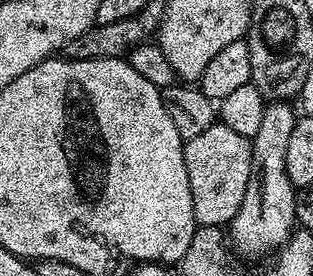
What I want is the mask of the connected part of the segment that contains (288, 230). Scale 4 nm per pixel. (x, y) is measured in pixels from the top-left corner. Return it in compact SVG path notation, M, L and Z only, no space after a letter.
M271 101L264 106L261 113L261 129L251 141L251 173L249 189L245 191L245 201L237 211L237 217L229 225L229 239L234 250L255 259L258 255L270 256L279 250L291 238L297 227L295 218L295 201L297 188L289 181L285 169L285 153L289 150L289 136L297 111L287 101Z

